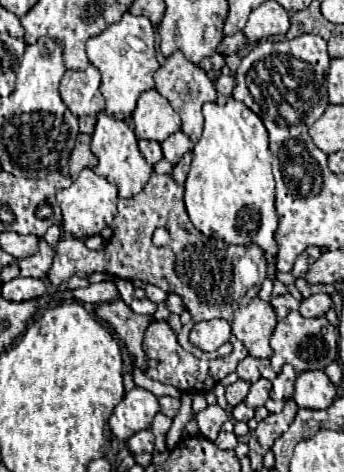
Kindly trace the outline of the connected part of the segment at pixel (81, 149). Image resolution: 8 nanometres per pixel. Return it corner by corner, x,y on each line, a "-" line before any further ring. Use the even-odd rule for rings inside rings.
80,133
78,135
78,139
76,139
76,145
74,145
74,149
72,149
72,155
70,155
70,161
68,161
68,165
70,165
70,177
72,179
76,179
76,175
84,169
84,167
96,167
96,163
98,163
98,159
92,155
92,151
90,151
90,135
84,135
84,133

